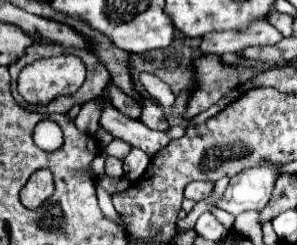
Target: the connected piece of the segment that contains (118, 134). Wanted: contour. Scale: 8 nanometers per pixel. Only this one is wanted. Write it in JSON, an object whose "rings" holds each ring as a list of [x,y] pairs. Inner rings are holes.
{"rings":[[[99,97],[97,101],[101,101],[101,127],[105,127],[105,131],[109,131],[115,139],[123,139],[131,147],[145,151],[149,157],[154,157],[172,140],[185,134],[185,128],[181,126],[171,127],[166,132],[149,129],[141,121],[129,119],[117,111],[109,101],[105,101],[105,97]]]}

